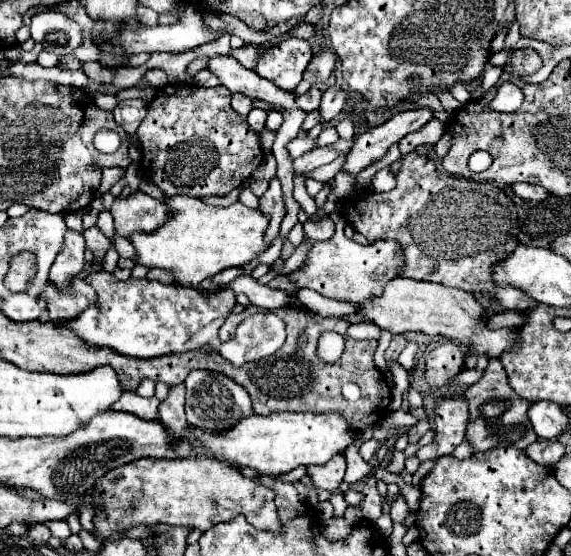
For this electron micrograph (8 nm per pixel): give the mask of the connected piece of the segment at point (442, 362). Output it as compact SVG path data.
M443 343L425 355L427 371L425 379L433 389L447 385L455 375L459 375L465 367L467 351L457 343Z

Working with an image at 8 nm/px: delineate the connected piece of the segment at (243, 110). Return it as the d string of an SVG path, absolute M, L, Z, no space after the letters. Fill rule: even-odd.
M235 93L235 95L233 95L231 105L233 105L233 109L235 109L235 111L239 111L241 115L247 115L247 113L253 109L251 99L249 99L249 97L241 97L239 93Z

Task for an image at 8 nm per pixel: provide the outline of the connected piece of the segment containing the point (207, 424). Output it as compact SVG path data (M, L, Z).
M193 371L185 379L187 387L187 401L185 401L185 411L187 411L187 421L189 425L213 435L213 433L223 433L231 427L235 427L241 419L253 415L251 399L237 385L235 381L229 381L229 377L221 373L203 373L203 371Z

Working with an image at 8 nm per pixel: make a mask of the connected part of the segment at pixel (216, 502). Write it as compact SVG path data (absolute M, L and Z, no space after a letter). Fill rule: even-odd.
M137 459L117 467L95 485L101 489L101 521L95 521L99 539L113 531L125 531L131 525L191 525L191 529L207 531L217 523L225 523L243 515L255 529L281 531L281 521L275 509L275 493L253 479L243 477L237 469L211 459Z

